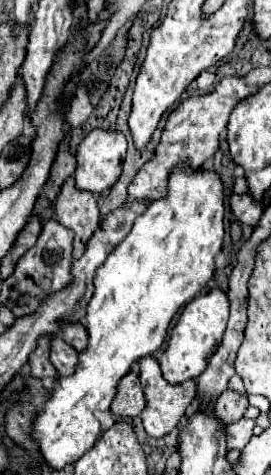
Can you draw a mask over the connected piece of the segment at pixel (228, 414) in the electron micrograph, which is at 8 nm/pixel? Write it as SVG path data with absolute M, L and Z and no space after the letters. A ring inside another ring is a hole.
M225 389L219 397L217 397L217 403L215 403L215 413L217 417L229 425L237 419L243 417L245 409L247 409L247 393L237 393L237 391L231 391L231 389Z

